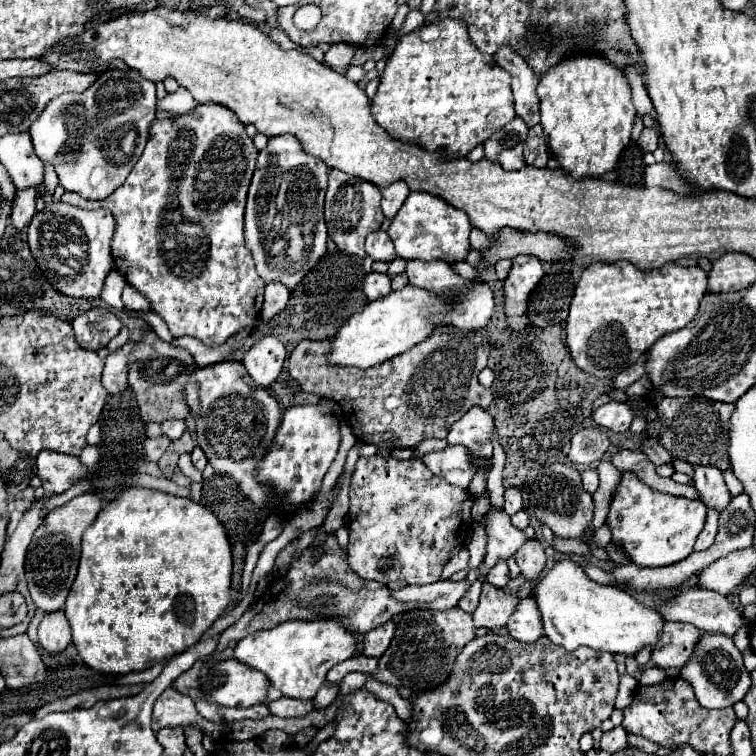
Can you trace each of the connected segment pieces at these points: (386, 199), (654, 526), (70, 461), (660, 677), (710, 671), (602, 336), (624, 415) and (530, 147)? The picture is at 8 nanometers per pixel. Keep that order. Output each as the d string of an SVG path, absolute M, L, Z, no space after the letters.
M397 182L389 188L383 188L383 202L381 202L381 210L385 214L385 218L395 218L395 214L399 212L399 208L403 206L403 202L409 196L409 186L405 182Z
M627 472L623 474L617 496L613 498L607 524L613 528L613 540L623 546L631 562L655 568L685 560L694 551L697 536L705 526L705 518L707 508L701 502L653 492L635 474Z
M41 452L41 456L37 456L37 476L49 496L67 492L73 484L83 480L87 472L87 466L83 466L77 456L61 456L59 452Z
M647 668L647 670L643 672L643 676L641 676L641 684L643 684L643 686L651 686L651 684L663 682L665 678L667 678L665 672L661 672L659 668Z
M703 634L701 644L697 644L697 652L693 652L693 660L689 660L689 666L681 670L681 678L693 686L695 696L703 708L719 710L735 706L745 698L747 690L751 688L751 676L743 666L741 652L735 648L733 640L721 634Z
M629 262L591 264L583 270L581 280L575 288L575 296L565 326L571 358L581 370L597 378L613 378L617 372L629 368L629 364L639 360L639 356L645 354L655 340L687 326L695 318L699 302L705 296L705 292L707 292L707 274L699 266L683 268L675 262L669 262L657 270L641 272Z
M609 402L593 410L591 418L599 428L607 428L611 432L627 432L633 420L633 410L625 402Z
M539 124L529 128L529 136L527 136L527 142L525 142L523 156L525 156L527 166L545 168L545 164L549 160L549 150L547 150L545 136L543 136L543 130L541 130Z

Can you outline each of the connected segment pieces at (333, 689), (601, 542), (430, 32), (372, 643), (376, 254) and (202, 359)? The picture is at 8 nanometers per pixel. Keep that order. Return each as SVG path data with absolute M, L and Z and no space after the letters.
M323 684L321 688L319 688L319 692L317 692L317 696L315 696L315 700L313 700L313 708L319 708L319 710L323 710L325 706L329 706L333 700L335 700L335 696L337 696L337 686L331 686L331 684Z
M603 524L601 528L595 530L595 540L593 546L607 546L611 542L611 528L607 524Z
M441 20L439 27L435 23L425 24L419 29L419 34L411 32L403 36L395 52L389 56L385 70L379 76L377 94L371 100L371 114L395 140L417 144L429 152L445 150L445 158L449 160L465 158L471 148L483 144L497 128L503 128L505 122L515 116L511 76L495 62L495 58L473 48L461 20Z
M385 622L381 628L373 628L373 632L367 632L363 654L371 656L371 658L381 658L393 638L393 632L395 632L393 622Z
M377 230L377 232L373 232L373 234L367 236L365 250L367 250L367 254L375 262L391 262L391 260L397 258L395 248L393 248L393 242L387 236L387 232L383 232L383 230Z
M181 336L181 338L175 338L173 340L173 346L177 348L185 348L189 350L189 354L193 356L197 368L203 368L203 366L211 366L219 360L223 360L223 354L221 354L221 348L213 348L213 346L205 346L201 340L197 338L189 338L189 336Z

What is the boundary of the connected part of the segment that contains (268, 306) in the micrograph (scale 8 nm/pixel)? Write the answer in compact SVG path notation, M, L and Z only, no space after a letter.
M267 284L265 286L265 302L263 302L263 308L261 308L261 318L263 322L271 320L273 316L277 316L285 306L287 306L287 300L289 300L289 290L283 286L283 284Z

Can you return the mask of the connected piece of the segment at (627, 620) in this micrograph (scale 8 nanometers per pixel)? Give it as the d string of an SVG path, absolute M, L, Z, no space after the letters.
M561 560L551 570L545 570L533 598L543 614L545 636L569 652L587 646L611 654L635 656L641 648L649 646L653 650L657 646L665 624L657 610L647 608L619 586L591 582L583 568L571 560Z

